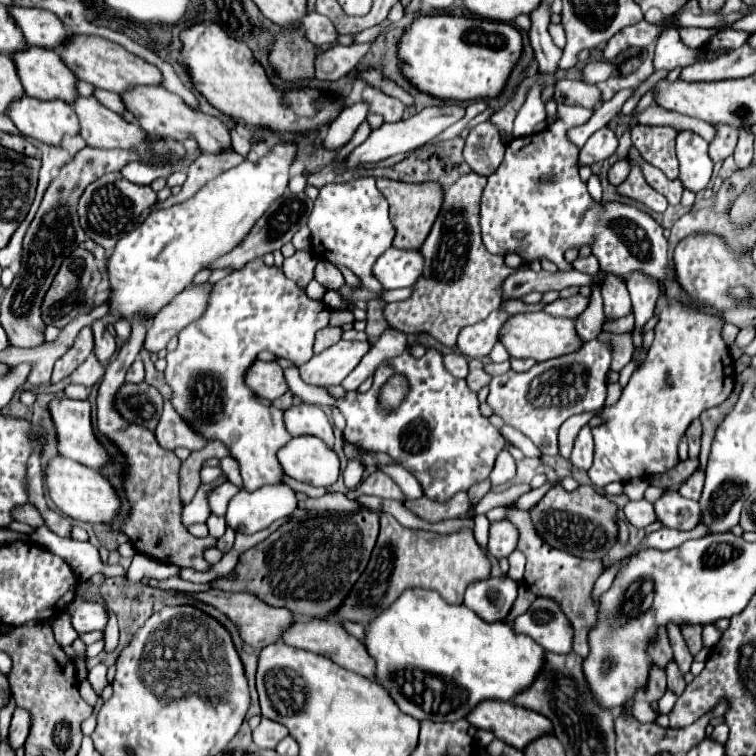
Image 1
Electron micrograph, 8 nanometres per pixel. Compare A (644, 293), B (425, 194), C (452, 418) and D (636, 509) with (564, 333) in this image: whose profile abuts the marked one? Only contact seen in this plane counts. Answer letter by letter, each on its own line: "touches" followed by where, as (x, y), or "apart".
A: apart
B: apart
C: apart
D: apart

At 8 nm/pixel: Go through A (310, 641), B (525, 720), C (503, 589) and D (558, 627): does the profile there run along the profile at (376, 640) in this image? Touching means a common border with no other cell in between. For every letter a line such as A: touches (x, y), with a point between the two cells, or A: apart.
A: touches (371, 658)
B: touches (487, 700)
C: touches (480, 617)
D: touches (529, 636)

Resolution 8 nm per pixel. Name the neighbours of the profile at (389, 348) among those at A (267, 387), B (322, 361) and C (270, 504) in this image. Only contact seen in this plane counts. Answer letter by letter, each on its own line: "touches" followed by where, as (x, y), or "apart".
A: apart
B: touches (358, 365)
C: apart

